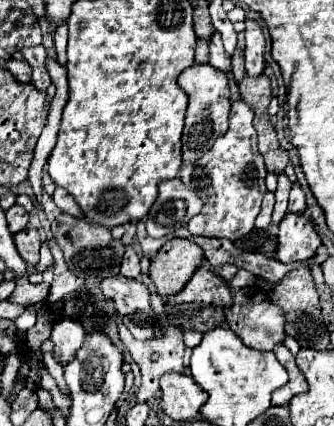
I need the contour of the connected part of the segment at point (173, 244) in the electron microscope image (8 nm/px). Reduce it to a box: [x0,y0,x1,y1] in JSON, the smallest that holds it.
[149,239,203,297]

